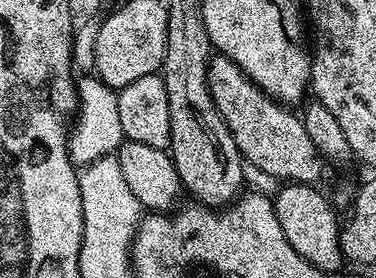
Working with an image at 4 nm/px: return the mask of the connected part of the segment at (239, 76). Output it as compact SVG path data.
M214 54L206 67L208 90L214 99L220 118L234 135L234 141L242 154L243 161L254 168L259 168L266 176L275 176L278 182L297 182L313 185L314 179L322 172L324 161L318 155L318 147L308 138L304 130L301 115L294 116L289 107L273 100L267 92L257 88L226 56Z

